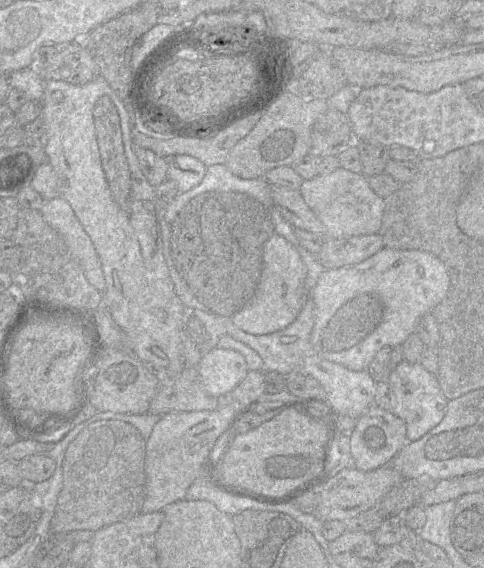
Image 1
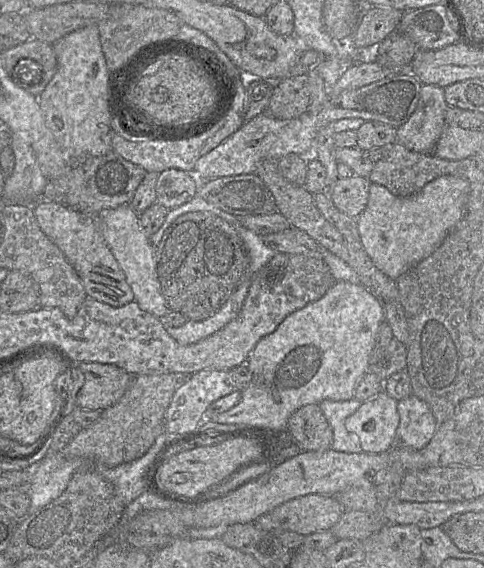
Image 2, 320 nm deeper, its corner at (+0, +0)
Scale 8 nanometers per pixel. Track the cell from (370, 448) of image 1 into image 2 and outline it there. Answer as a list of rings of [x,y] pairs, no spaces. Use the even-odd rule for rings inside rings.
[[[383,389],[346,418],[345,427],[349,433],[358,437],[362,452],[378,454],[387,452],[394,446],[400,422],[397,406],[398,401]]]

